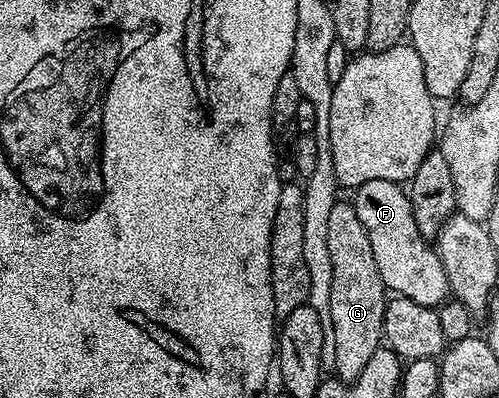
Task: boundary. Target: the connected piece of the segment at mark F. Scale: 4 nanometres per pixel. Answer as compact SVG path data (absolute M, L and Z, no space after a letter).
M386 180L363 182L363 186L352 193L351 203L355 214L359 214L359 222L363 222L367 230L367 238L371 238L371 254L375 254L375 266L386 289L398 296L411 298L411 302L419 302L421 306L437 308L450 295L449 279L436 247L419 234L409 192L403 189L401 184Z

